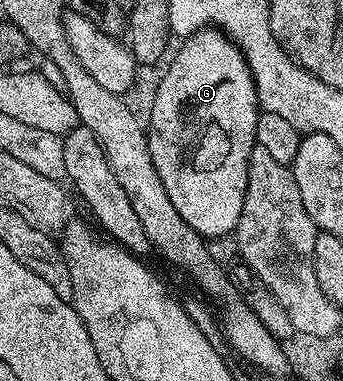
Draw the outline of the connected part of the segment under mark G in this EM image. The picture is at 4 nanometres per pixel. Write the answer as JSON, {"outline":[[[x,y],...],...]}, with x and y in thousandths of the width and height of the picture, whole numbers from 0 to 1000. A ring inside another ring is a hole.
{"outline":[[[624,71],[580,76],[557,94],[531,100],[525,118],[534,121],[513,134],[499,173],[478,186],[475,205],[466,207],[464,226],[452,234],[452,257],[440,265],[440,328],[434,318],[434,336],[426,341],[434,407],[446,417],[446,438],[458,449],[458,459],[481,491],[481,512],[493,512],[493,533],[504,533],[504,543],[516,543],[516,564],[528,564],[528,575],[539,575],[539,585],[551,585],[551,596],[563,596],[563,606],[574,606],[598,627],[650,622],[659,612],[665,619],[682,614],[685,588],[703,564],[703,543],[714,533],[726,407],[746,383],[743,346],[749,344],[749,312],[761,289],[743,247],[743,205],[735,202],[732,181],[720,171],[720,157],[708,152],[697,121],[644,76]]]}

